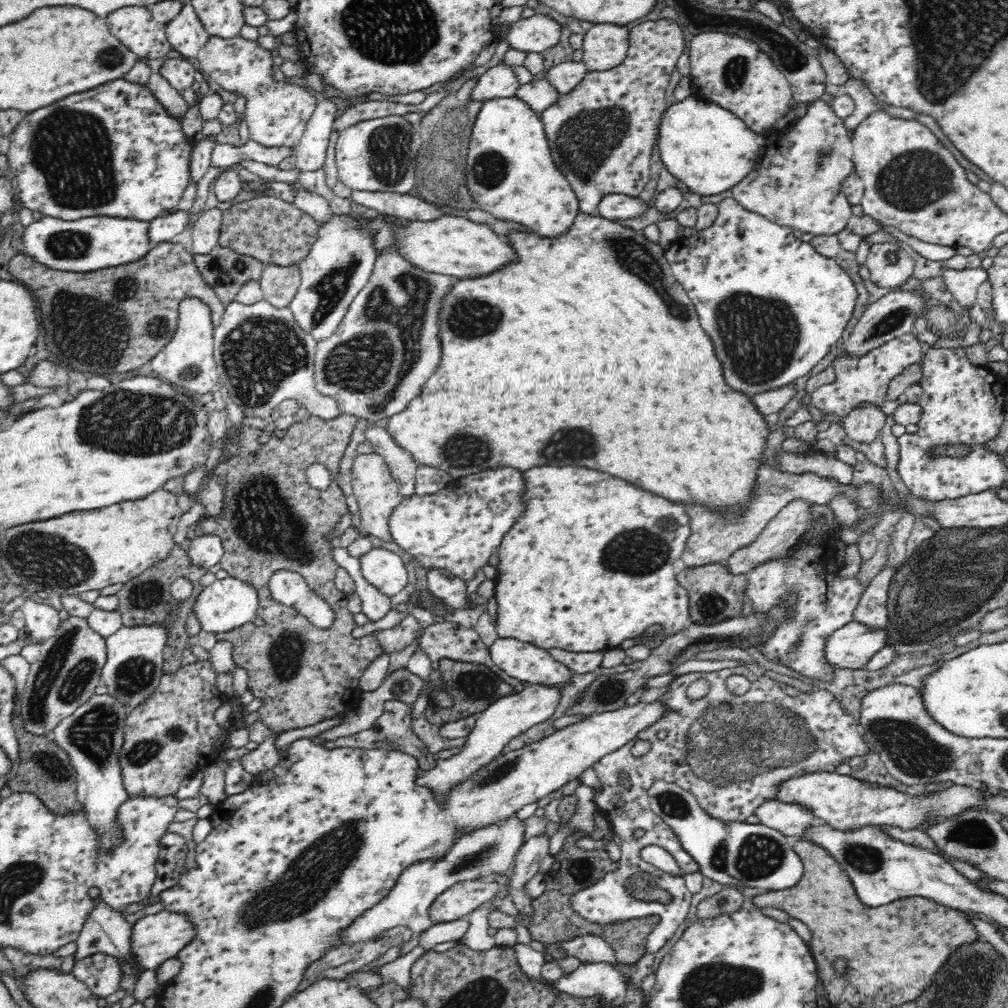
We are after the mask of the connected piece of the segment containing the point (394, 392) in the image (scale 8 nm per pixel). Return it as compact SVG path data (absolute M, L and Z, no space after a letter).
M396 215L381 216L391 230L389 243L381 248L370 278L348 306L336 330L316 341L313 368L317 394L333 398L342 414L370 423L380 423L404 412L442 366L445 349L441 315L449 294L460 281L412 263L400 245L402 232L410 223Z

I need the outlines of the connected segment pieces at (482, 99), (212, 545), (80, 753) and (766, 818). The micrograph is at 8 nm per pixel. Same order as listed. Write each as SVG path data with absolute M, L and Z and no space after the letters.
M500 63L476 78L470 100L482 105L490 100L512 98L519 86L511 67Z
M205 534L192 540L187 553L193 565L208 572L218 568L225 554L225 548L219 536Z
M95 694L53 728L54 742L70 755L72 765L76 768L77 800L86 816L85 822L96 837L94 851L97 856L110 856L127 844L127 829L120 819L121 807L133 800L120 763L127 715L125 707L118 706L110 695Z
M773 799L756 808L753 815L758 818L760 824L774 830L780 830L787 836L800 836L810 823L818 824L824 821L812 817L810 813L802 811L800 807L778 803Z

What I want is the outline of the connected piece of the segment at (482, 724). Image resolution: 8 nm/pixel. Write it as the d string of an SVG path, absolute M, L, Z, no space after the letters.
M535 684L530 685L524 692L513 692L511 695L499 698L475 716L474 726L465 736L466 742L458 754L446 759L437 759L436 766L418 778L420 787L428 789L440 811L450 809L449 805L455 792L480 777L488 768L492 768L491 765L504 756L502 752L511 740L528 732L536 724L548 721L555 713L559 698L560 690Z

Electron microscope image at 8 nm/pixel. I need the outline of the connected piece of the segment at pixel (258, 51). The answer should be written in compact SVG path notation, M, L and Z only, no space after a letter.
M240 34L228 40L211 37L208 44L200 50L197 59L200 70L218 83L223 93L238 92L246 96L245 120L254 142L272 148L283 145L296 146L302 140L319 97L312 90L285 81L274 81L272 54L260 48L257 41L243 39Z

